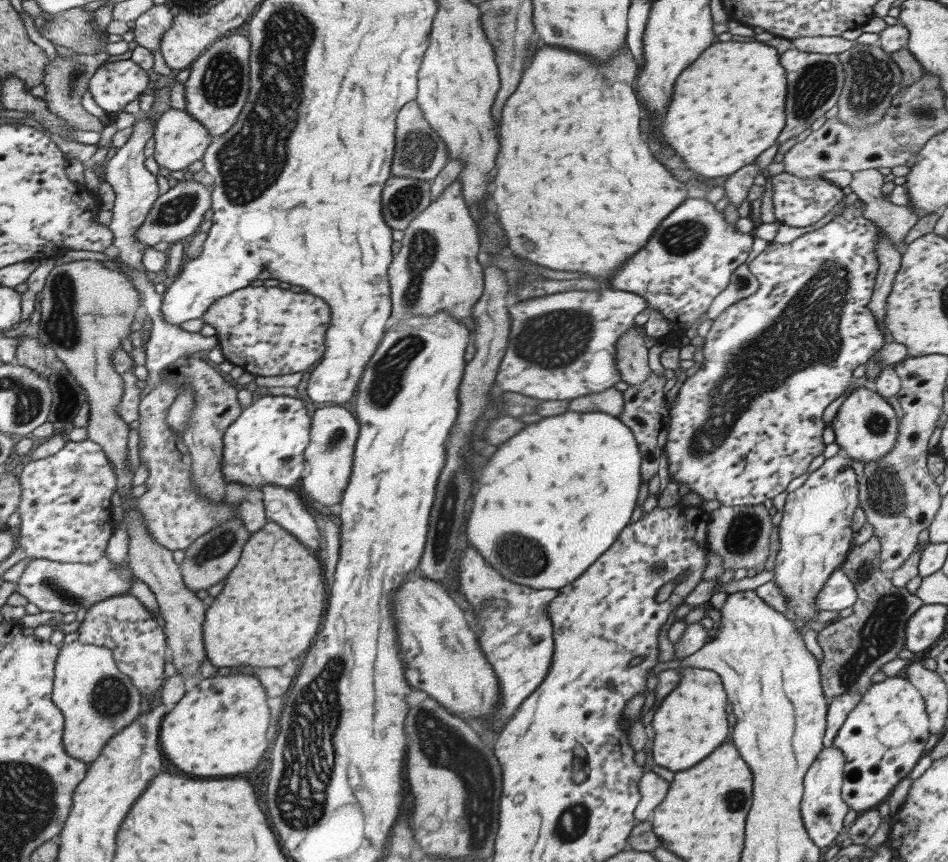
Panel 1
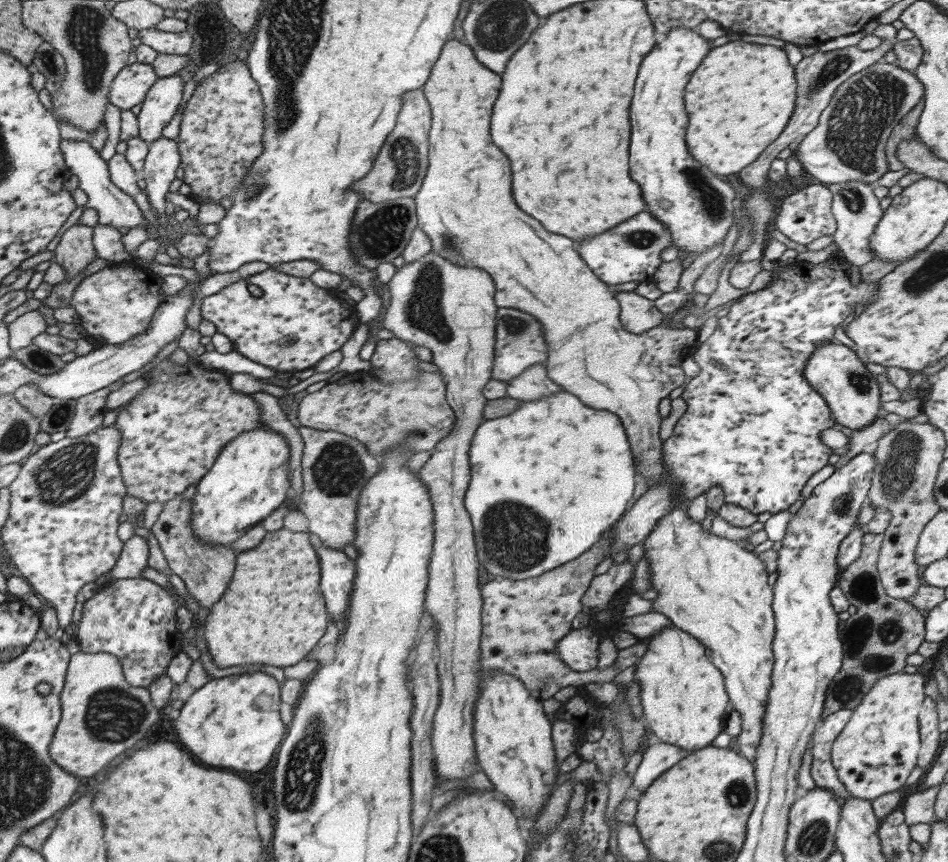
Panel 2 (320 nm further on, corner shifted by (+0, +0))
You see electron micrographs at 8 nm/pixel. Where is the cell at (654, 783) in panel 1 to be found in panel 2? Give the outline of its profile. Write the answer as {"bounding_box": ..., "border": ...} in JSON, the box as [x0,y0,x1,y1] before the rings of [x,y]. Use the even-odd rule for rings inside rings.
{"bounding_box":[631,742,688,792],"border":[[[661,742],[649,745],[632,776],[631,785],[637,789],[637,792],[643,792],[661,772],[665,772],[667,768],[671,768],[675,762],[679,762],[687,755],[688,752],[677,746],[669,746]]]}

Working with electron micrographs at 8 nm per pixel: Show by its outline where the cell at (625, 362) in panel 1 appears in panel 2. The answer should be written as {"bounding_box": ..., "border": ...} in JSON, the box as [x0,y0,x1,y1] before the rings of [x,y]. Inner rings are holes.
{"bounding_box":[613,291,665,333],"border":[[[619,291],[613,295],[620,305],[618,317],[621,326],[630,333],[643,333],[665,320],[653,305],[653,301],[643,298],[633,291]]]}

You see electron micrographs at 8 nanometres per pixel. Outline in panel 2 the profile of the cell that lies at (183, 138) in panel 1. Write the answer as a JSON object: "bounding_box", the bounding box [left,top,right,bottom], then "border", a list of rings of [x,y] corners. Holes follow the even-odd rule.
{"bounding_box":[138,137,180,215],"border":[[[160,137],[148,144],[142,169],[138,176],[145,182],[144,191],[150,207],[157,215],[165,210],[164,194],[175,178],[175,170],[180,163],[176,139]]]}

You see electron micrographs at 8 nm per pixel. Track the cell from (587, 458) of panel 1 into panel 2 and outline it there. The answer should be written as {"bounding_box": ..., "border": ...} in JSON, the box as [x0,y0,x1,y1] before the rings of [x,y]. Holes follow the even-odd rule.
{"bounding_box":[463,392,638,580],"border":[[[557,392],[547,398],[521,401],[517,410],[513,410],[513,414],[509,414],[509,416],[501,415],[493,420],[484,420],[485,422],[482,421],[475,429],[470,442],[468,450],[469,481],[464,493],[463,504],[472,524],[477,560],[489,574],[509,580],[525,580],[539,576],[545,571],[557,568],[560,564],[581,556],[599,540],[605,530],[608,530],[624,514],[627,502],[636,497],[638,480],[629,441],[621,421],[612,412],[585,408],[575,395]]]}

